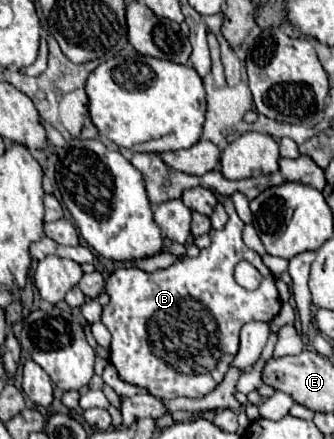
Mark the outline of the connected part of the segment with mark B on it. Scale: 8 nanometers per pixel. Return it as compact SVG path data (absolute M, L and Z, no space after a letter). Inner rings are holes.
M231 198L223 202L229 222L223 230L211 230L211 246L201 250L197 258L185 258L181 262L175 262L173 266L165 270L145 272L137 266L131 268L119 268L109 274L105 292L109 294L109 304L103 306L101 322L111 332L111 352L109 360L115 362L117 374L123 382L129 382L137 388L143 388L151 392L153 396L159 396L163 400L171 400L177 396L191 396L191 398L203 398L209 394L223 378L223 372L229 368L229 362L239 346L239 330L243 324L251 320L259 322L271 322L279 310L281 310L281 298L277 294L277 288L273 284L273 274L269 268L261 262L261 256L251 250L243 242L243 220L237 216L235 206ZM239 260L251 262L263 276L257 290L245 290L233 280L233 268Z

